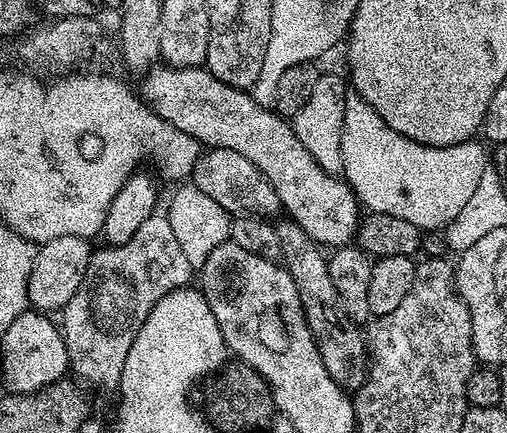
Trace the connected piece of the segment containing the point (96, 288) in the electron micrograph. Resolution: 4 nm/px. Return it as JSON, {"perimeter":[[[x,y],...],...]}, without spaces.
{"perimeter":[[[165,214],[147,218],[129,242],[102,247],[89,259],[85,280],[63,310],[63,331],[72,375],[97,388],[116,389],[127,350],[147,322],[147,314],[151,314],[155,302],[190,283],[191,269]]]}

